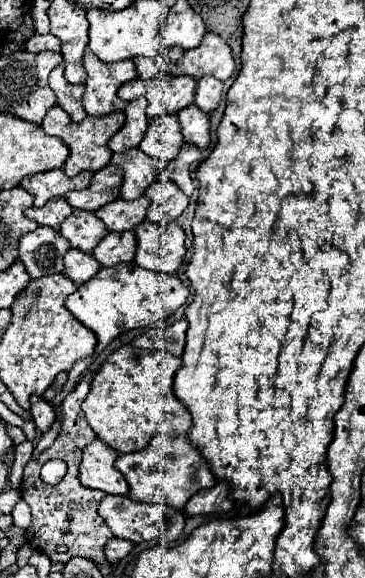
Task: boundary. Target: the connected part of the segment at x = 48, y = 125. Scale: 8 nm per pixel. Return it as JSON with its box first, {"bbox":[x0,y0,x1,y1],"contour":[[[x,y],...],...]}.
{"bbox":[41,105,125,177],"contour":[[[55,105],[55,107],[51,107],[51,109],[47,111],[47,115],[45,115],[41,127],[43,127],[43,131],[45,131],[47,135],[57,135],[57,137],[63,139],[63,143],[69,147],[69,159],[65,161],[63,171],[65,171],[67,177],[75,177],[75,175],[81,173],[81,171],[93,171],[93,173],[95,173],[95,171],[103,169],[103,167],[109,163],[113,151],[109,149],[107,143],[109,143],[109,139],[113,137],[113,133],[117,133],[117,131],[123,127],[123,123],[125,123],[123,111],[109,113],[109,115],[105,115],[105,117],[85,117],[85,121],[73,123],[73,121],[69,119],[69,115],[67,115],[59,105]]]}

